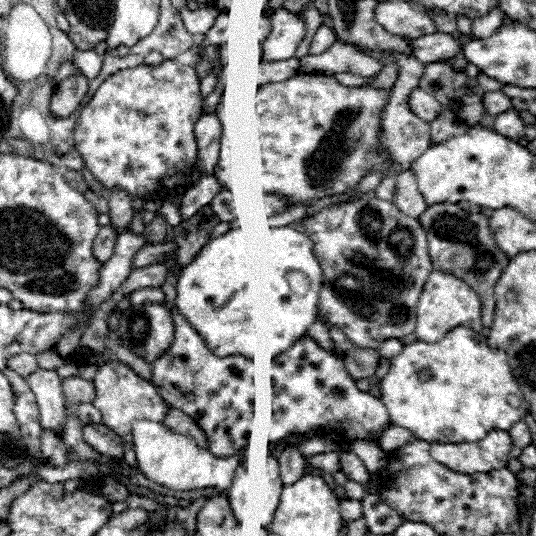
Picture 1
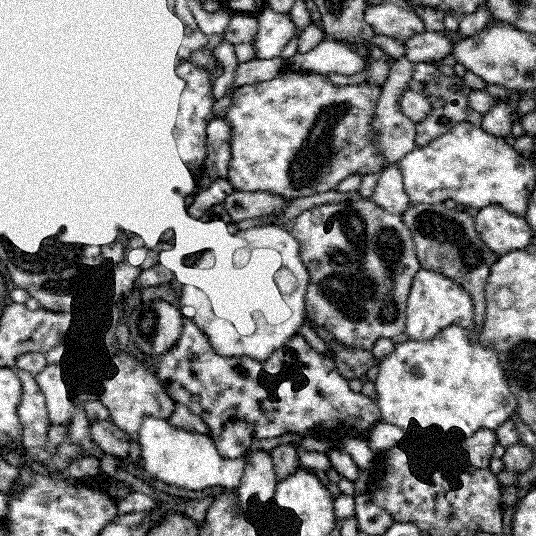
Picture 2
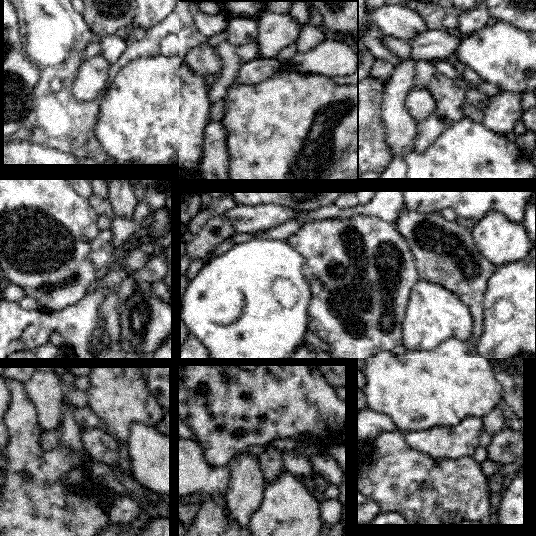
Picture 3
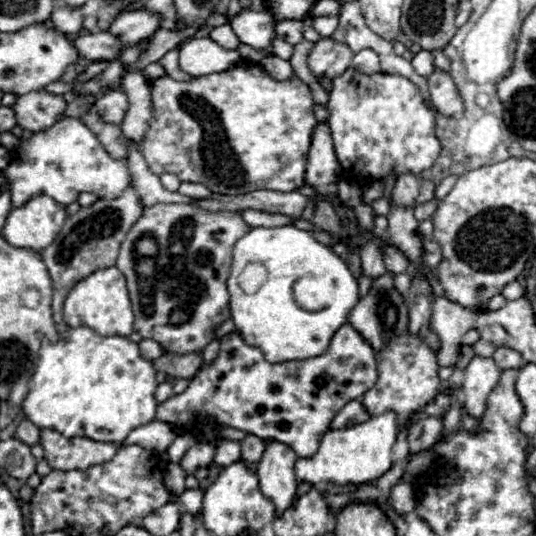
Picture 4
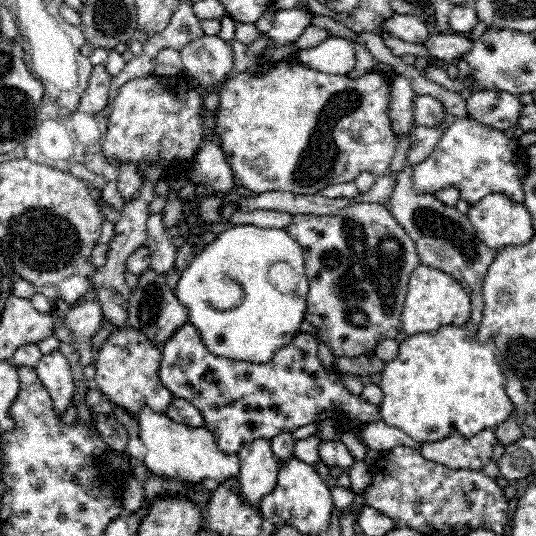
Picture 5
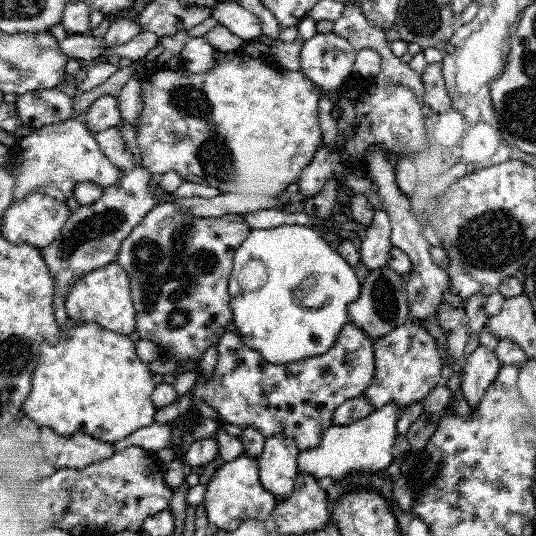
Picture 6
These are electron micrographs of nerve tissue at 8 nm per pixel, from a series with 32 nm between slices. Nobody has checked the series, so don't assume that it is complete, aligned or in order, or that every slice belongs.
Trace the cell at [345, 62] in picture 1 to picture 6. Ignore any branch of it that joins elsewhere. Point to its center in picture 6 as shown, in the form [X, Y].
[197, 56]

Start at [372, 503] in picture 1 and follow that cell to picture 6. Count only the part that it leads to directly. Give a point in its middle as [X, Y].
[156, 528]

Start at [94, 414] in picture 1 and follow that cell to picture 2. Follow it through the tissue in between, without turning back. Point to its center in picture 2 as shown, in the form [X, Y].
[95, 411]

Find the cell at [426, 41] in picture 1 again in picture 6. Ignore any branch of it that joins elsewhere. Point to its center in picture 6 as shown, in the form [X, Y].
[76, 46]

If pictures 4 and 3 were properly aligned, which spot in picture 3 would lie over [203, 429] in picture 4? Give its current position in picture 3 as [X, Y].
[319, 437]

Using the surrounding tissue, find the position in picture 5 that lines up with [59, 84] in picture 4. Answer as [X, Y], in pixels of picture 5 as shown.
[476, 84]

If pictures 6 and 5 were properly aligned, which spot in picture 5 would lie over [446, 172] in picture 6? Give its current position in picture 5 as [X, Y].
[89, 172]

